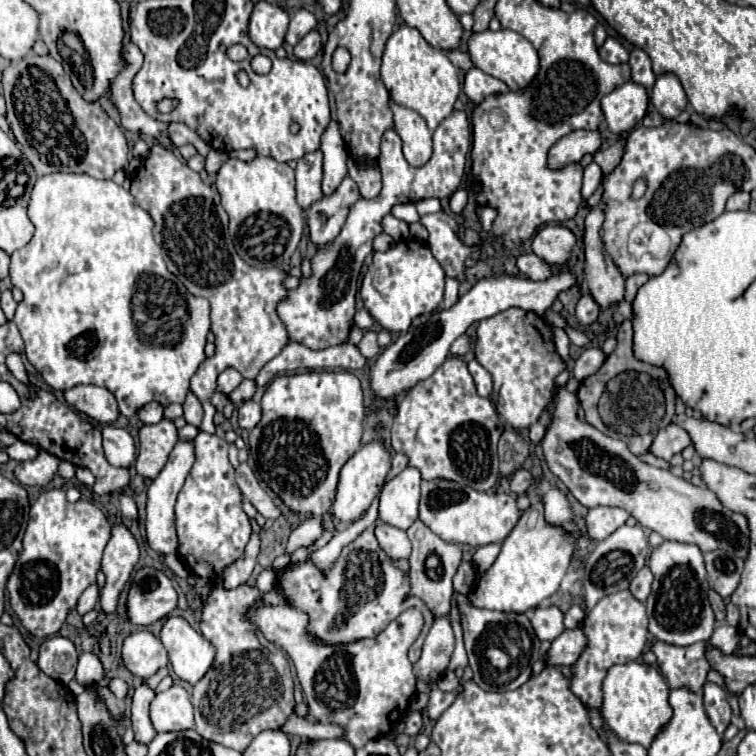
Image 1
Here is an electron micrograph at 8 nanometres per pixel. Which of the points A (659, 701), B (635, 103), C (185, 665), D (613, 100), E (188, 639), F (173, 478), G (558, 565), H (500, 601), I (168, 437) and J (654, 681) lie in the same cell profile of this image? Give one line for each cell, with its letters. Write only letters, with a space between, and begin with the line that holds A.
A J
B D
C E
F
G H
I

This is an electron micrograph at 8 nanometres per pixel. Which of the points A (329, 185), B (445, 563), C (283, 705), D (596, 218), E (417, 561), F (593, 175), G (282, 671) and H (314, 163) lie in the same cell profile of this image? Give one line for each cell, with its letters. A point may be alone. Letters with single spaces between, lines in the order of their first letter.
A
B E
C G
D
F
H

